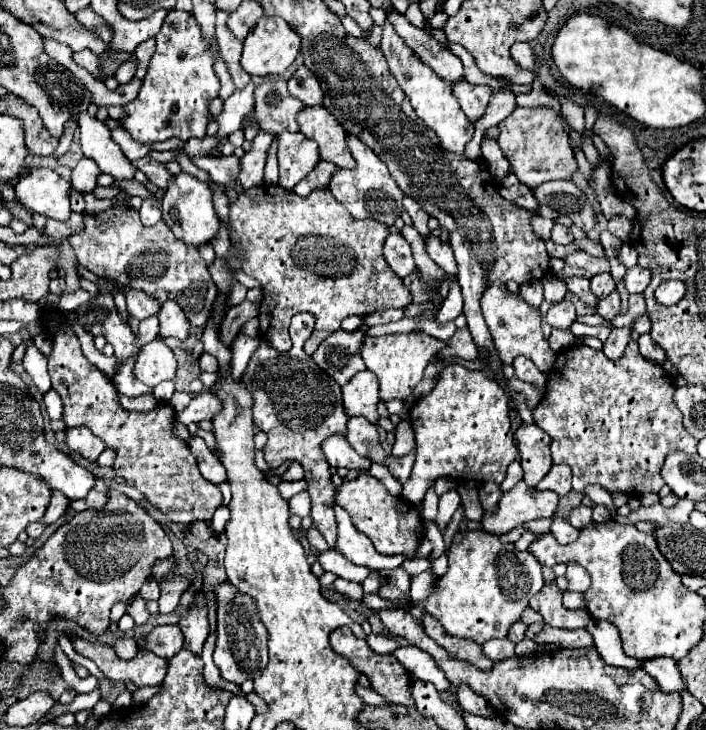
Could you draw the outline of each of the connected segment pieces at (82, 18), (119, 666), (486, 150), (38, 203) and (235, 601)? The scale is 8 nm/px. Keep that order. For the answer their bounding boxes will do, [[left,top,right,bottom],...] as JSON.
[[75,7,111,43],[71,637,167,687],[481,139,509,181],[15,167,71,221],[215,581,267,685]]

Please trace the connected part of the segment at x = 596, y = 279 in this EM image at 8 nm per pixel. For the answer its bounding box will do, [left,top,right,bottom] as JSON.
[591,273,615,299]

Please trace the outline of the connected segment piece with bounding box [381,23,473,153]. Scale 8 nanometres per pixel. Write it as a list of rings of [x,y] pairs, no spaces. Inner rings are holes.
[[[385,23],[383,37],[381,37],[381,51],[385,53],[389,69],[395,75],[399,87],[409,97],[417,117],[423,119],[423,123],[437,133],[443,149],[453,151],[453,153],[463,153],[465,145],[473,137],[473,123],[467,119],[467,115],[463,115],[457,99],[451,93],[449,83],[445,79],[439,79],[439,75],[435,75],[435,71],[431,71],[425,63],[419,63],[419,59],[413,55],[413,51],[407,51],[407,49],[409,47],[399,39],[399,35],[393,31],[391,23]]]

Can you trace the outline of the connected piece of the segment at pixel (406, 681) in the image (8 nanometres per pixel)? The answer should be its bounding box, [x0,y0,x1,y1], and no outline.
[331,627,413,707]

